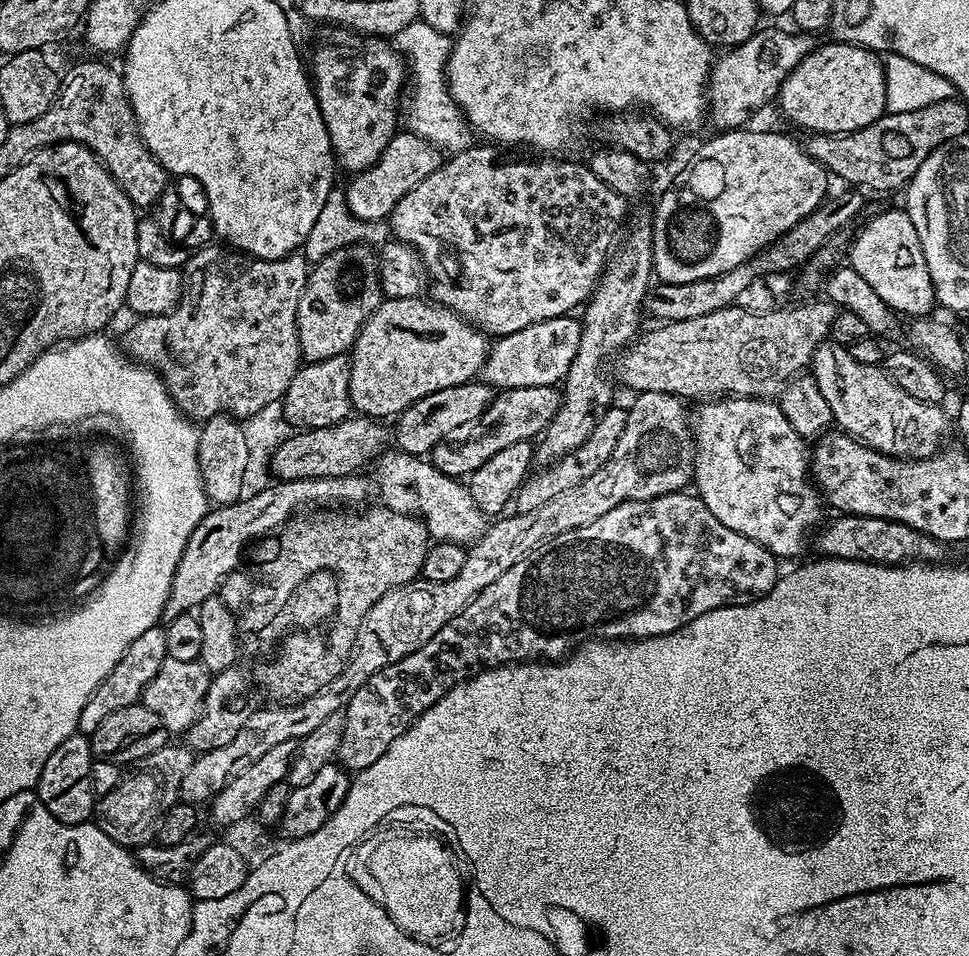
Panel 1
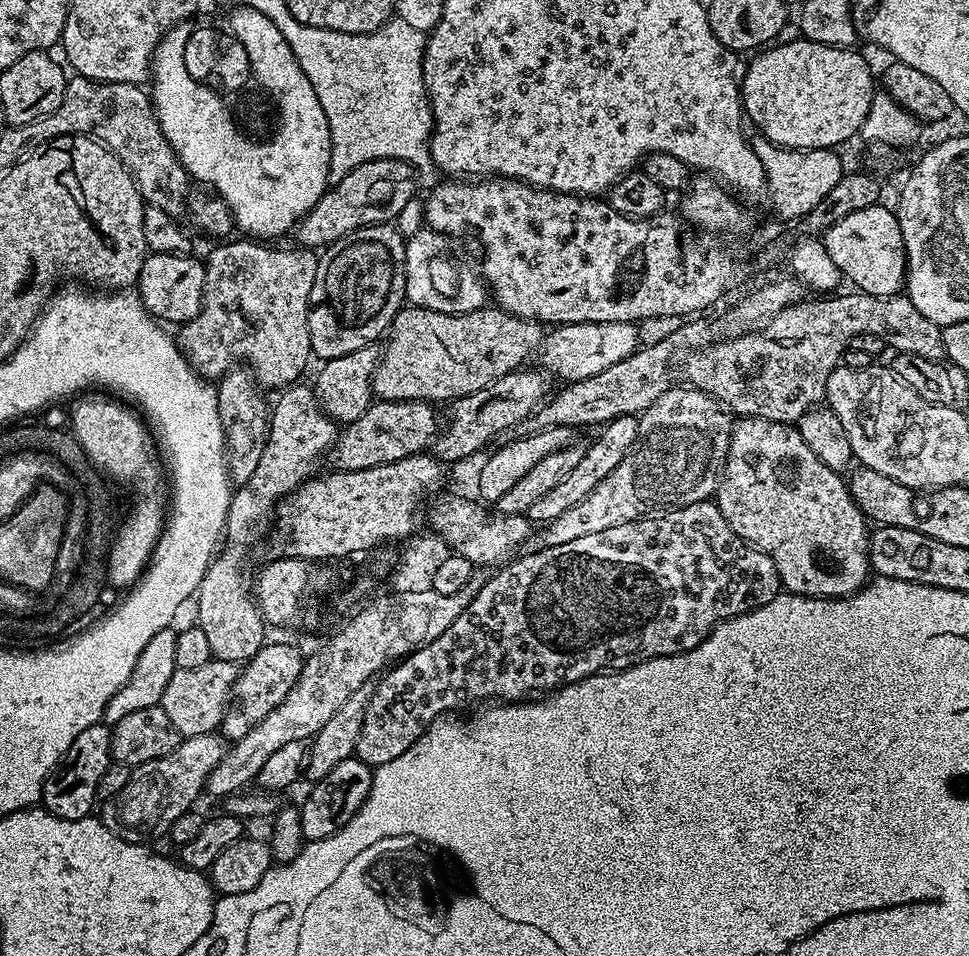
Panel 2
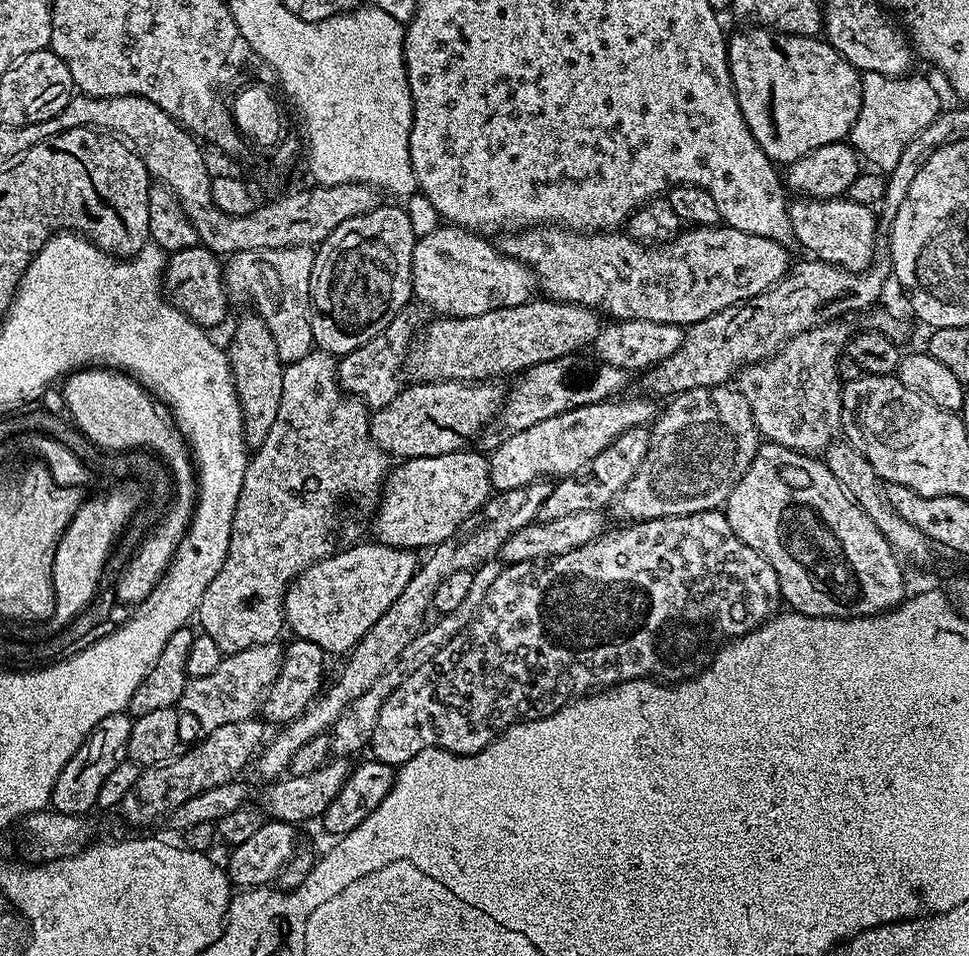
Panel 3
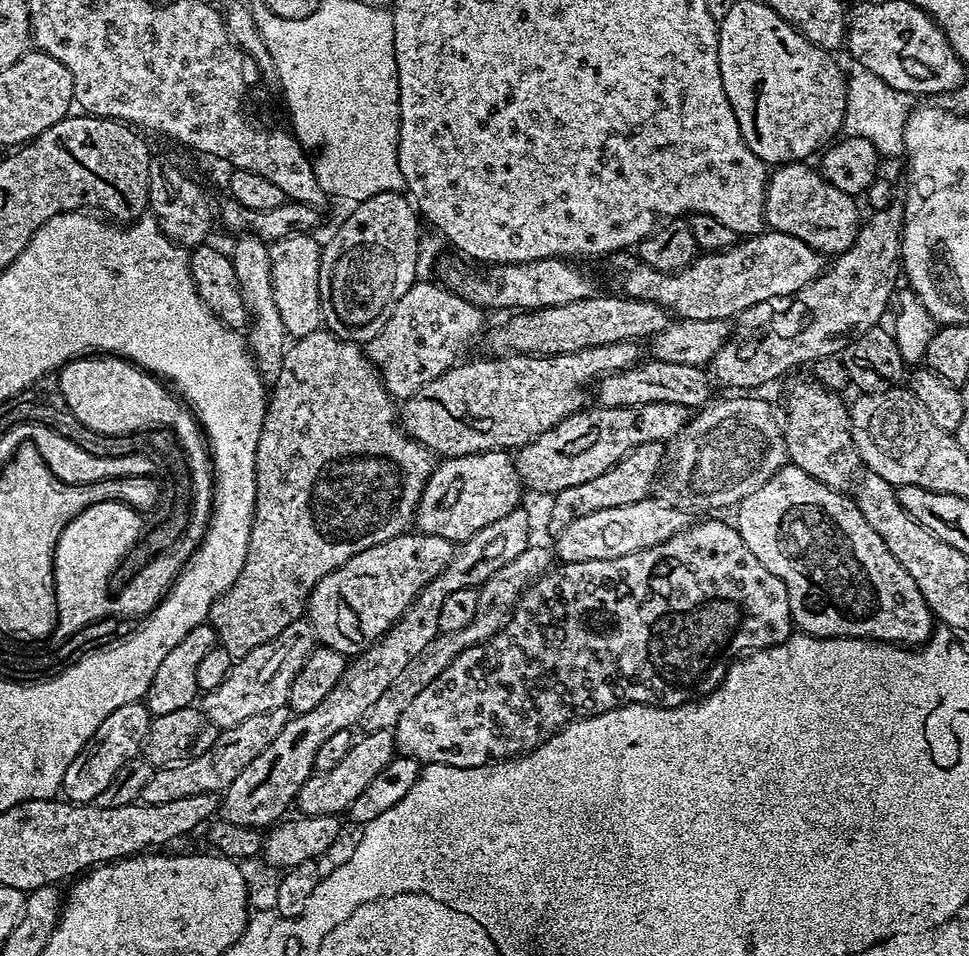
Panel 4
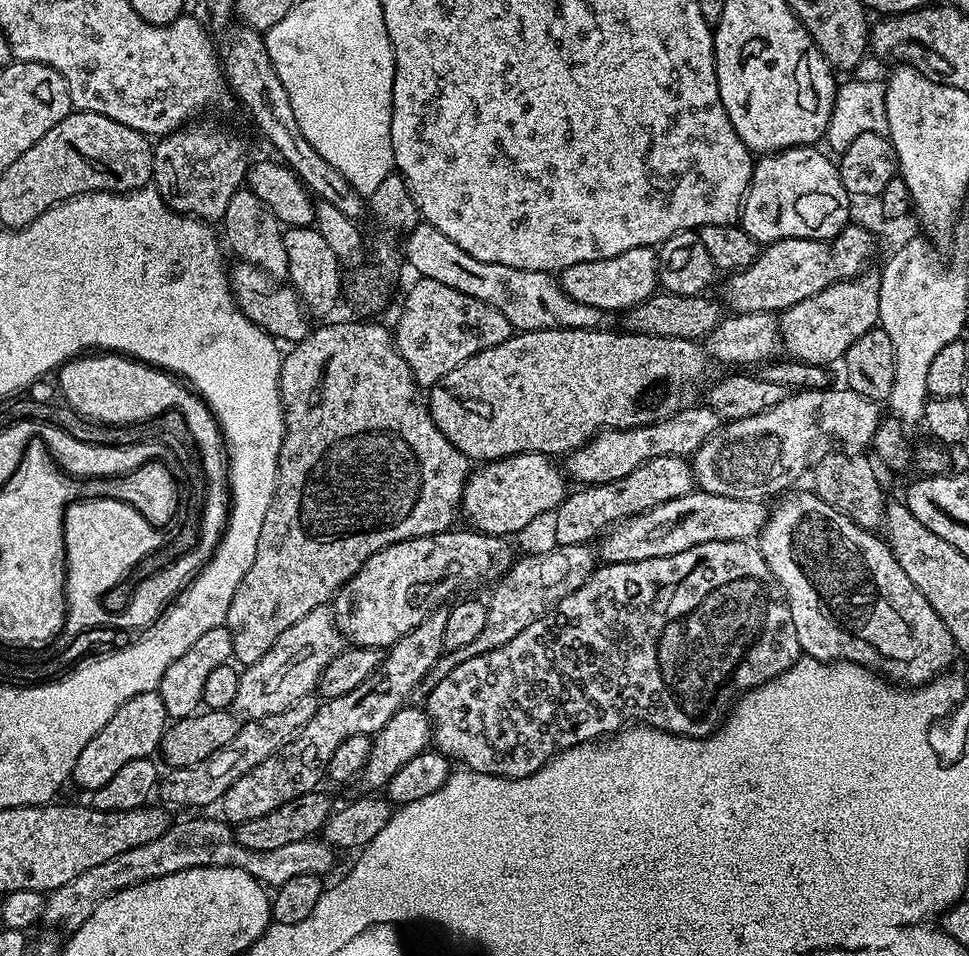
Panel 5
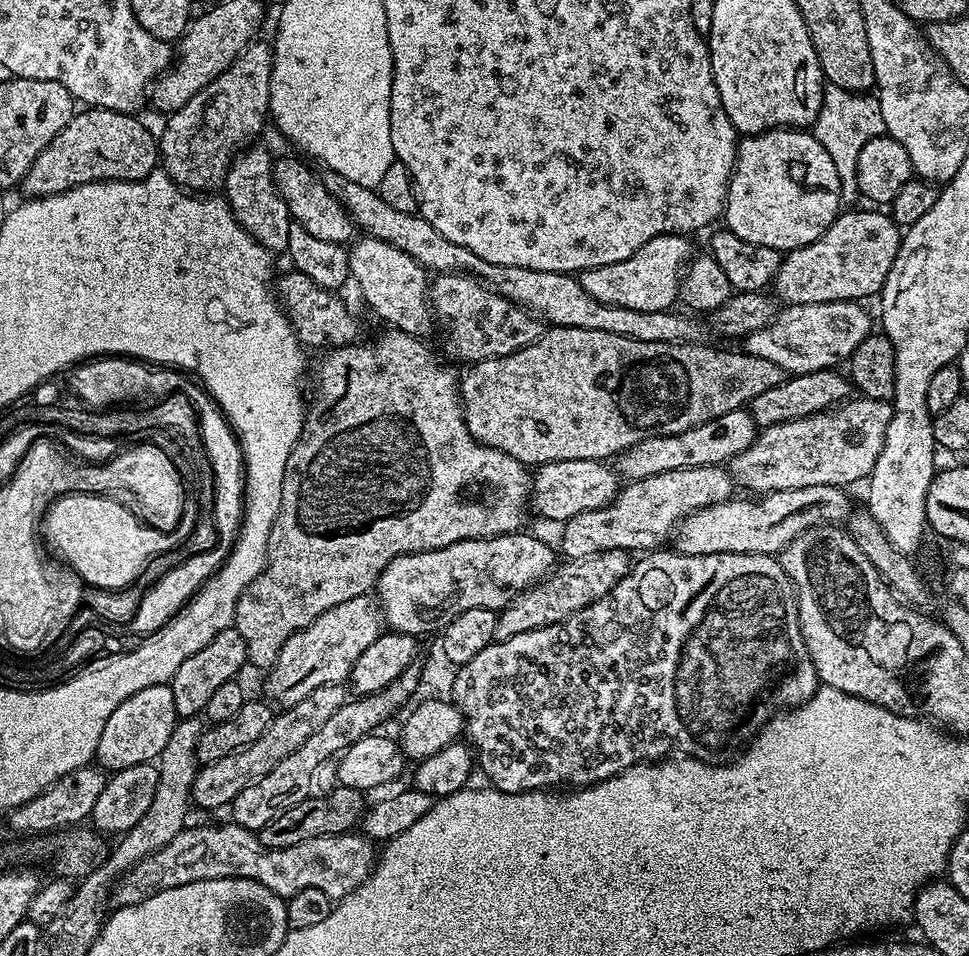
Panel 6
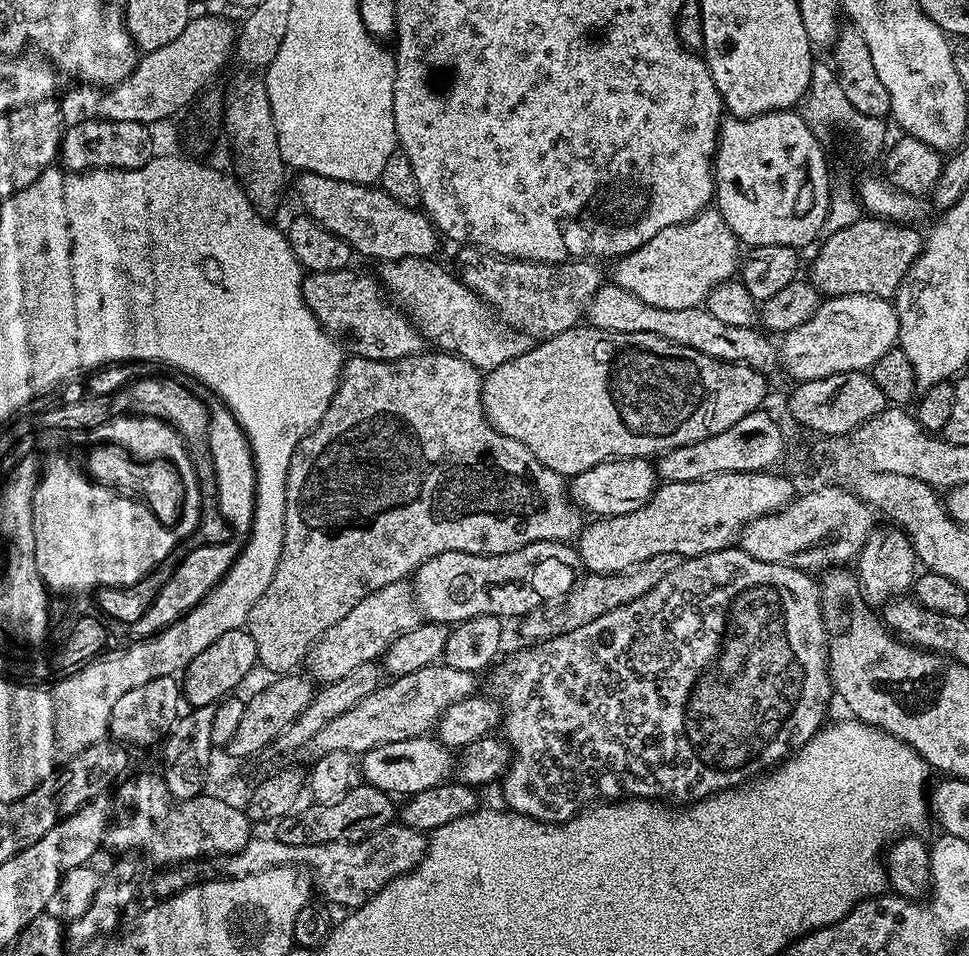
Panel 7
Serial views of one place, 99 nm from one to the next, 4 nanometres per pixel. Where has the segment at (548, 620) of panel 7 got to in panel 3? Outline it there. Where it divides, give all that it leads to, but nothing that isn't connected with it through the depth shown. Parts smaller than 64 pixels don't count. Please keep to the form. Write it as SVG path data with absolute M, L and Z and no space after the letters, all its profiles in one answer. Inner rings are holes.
M499 559L488 560L482 567L475 569L472 572L470 591L466 593L462 606L458 606L458 610L454 610L450 614L436 618L436 621L433 619L424 631L418 634L418 638L414 638L414 642L410 642L410 646L406 646L406 650L402 650L402 654L398 654L396 661L382 674L382 678L378 678L378 682L374 682L374 686L370 686L370 690L366 690L366 694L362 694L362 698L356 698L354 702L350 702L350 706L346 710L342 710L342 714L333 722L330 729L333 757L352 758L355 752L360 752L363 748L365 751L371 745L374 726L378 726L378 714L382 714L382 706L386 702L386 698L390 698L390 694L394 694L394 690L398 690L398 686L402 686L402 682L406 678L410 678L410 674L414 674L414 670L418 670L423 664L430 662L434 658L434 654L438 654L438 650L442 650L442 646L446 646L458 633L466 630L466 626L474 619L476 612L482 606L490 586L494 586L494 578L498 578L501 569L502 564Z

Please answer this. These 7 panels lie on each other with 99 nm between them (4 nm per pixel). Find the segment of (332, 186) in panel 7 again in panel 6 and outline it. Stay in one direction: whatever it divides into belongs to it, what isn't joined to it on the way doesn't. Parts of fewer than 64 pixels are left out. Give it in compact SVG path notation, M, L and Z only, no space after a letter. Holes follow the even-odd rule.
M284 156L272 166L272 177L276 192L286 202L286 210L290 210L293 221L302 226L302 230L310 230L314 238L322 238L325 242L347 245L354 236L354 225L348 211L340 205L338 198L326 190L323 175L311 168L311 163L303 164L301 157Z

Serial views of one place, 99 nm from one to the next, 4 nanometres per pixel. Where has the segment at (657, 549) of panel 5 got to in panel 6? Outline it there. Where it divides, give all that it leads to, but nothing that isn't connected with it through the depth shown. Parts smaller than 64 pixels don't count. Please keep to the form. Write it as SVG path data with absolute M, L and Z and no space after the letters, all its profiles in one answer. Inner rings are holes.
M802 486L794 490L778 490L777 492L769 492L761 495L759 498L748 498L752 500L736 500L737 498L729 498L720 504L711 504L702 510L690 513L685 520L680 521L678 531L675 533L674 544L675 551L679 552L681 556L701 556L702 554L718 554L719 552L763 552L765 554L779 554L787 548L788 543L792 540L797 540L804 532L810 528L817 526L836 526L841 522L847 521L850 515L848 509L848 496L843 487L835 488L834 486Z

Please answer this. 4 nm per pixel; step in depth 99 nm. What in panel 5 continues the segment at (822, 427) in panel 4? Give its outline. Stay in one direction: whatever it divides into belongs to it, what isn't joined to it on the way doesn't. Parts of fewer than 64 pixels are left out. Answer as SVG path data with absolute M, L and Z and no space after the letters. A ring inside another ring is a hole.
M843 450L835 451L829 456L822 457L821 455L811 469L810 480L812 476L813 482L816 483L814 485L816 495L822 497L830 506L834 506L834 510L846 514L858 526L869 530L879 529L884 523L886 499L884 500L880 480L876 477L871 462L864 454L849 454Z

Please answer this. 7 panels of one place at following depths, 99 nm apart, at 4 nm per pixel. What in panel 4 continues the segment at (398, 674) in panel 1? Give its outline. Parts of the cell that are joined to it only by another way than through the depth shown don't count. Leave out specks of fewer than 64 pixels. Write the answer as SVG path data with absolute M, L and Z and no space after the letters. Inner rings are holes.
M704 520L701 524L692 522L687 528L674 534L674 538L658 546L650 546L622 558L561 563L539 576L529 588L524 589L520 601L512 611L512 617L501 632L478 646L470 646L470 650L462 650L462 654L458 654L458 658L454 658L454 662L450 662L450 666L446 666L446 670L442 670L442 674L438 674L438 678L434 678L434 682L426 686L426 690L416 695L414 702L410 702L406 710L402 710L402 718L398 718L394 729L396 751L401 757L412 756L421 765L445 764L473 768L497 760L507 760L531 752L546 739L545 734L559 732L571 720L602 714L622 704L658 704L661 708L676 708L688 703L697 694L713 692L723 682L733 660L755 649L781 644L793 632L790 598L786 594L782 578L770 574L770 570L766 570L766 566L762 566L762 562L758 562L758 558L750 554L750 546L742 542L740 531L731 523L723 524L720 520Z

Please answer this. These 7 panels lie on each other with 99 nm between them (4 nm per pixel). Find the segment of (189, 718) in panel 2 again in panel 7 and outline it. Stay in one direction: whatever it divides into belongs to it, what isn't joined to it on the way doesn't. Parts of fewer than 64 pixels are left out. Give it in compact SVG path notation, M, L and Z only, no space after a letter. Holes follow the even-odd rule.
M409 581L390 583L390 585L367 595L361 602L358 602L357 606L354 606L354 609L350 610L349 614L346 614L345 618L342 618L341 622L336 622L334 626L330 626L326 634L320 636L315 646L309 650L305 657L305 667L309 668L309 670L307 669L309 675L319 683L325 684L330 681L337 681L343 675L350 674L355 667L373 663L383 657L394 637L398 637L402 633L408 633L416 628L419 623L419 608L412 592L411 583Z

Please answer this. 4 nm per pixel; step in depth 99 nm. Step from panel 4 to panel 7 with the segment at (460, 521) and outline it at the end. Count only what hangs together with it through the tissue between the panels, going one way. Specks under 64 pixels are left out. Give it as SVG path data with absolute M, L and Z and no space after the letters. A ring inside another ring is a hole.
M630 456L623 460L598 462L590 466L590 470L571 477L570 495L577 508L585 513L593 512L593 517L603 518L630 514L630 510L646 506L646 502L656 493L657 487L658 477L653 461L642 456Z

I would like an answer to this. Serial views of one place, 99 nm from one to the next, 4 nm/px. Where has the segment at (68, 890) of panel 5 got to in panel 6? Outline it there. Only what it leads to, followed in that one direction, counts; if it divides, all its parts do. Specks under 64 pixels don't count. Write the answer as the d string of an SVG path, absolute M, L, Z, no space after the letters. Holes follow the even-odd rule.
M231 822L204 824L201 828L188 826L124 873L112 885L110 900L116 908L125 908L162 890L174 890L174 886L218 878L253 880L266 886L266 890L274 890L274 894L285 898L307 887L322 890L323 894L331 898L343 898L350 895L359 884L366 882L378 859L377 845L363 834L354 835L334 833L307 838L285 849L270 849L262 844L253 829Z

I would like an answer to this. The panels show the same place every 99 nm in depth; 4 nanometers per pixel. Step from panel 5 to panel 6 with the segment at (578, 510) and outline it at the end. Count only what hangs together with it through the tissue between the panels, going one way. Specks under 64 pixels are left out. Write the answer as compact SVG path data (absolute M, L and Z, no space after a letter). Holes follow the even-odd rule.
M711 464L710 466L698 466L686 470L666 470L666 474L654 474L650 478L627 481L606 506L598 510L586 510L582 514L574 514L574 518L563 521L564 533L560 536L559 551L569 560L586 558L606 550L622 550L631 553L632 548L648 548L644 550L656 550L661 547L664 539L671 537L677 531L680 521L692 513L702 510L711 504L720 504L733 495L734 485L727 467Z

